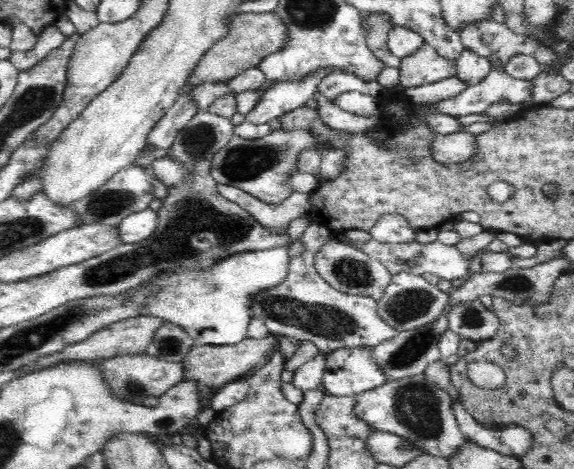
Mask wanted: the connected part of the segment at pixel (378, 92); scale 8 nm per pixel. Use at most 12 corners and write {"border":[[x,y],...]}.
{"border":[[333,72],[317,86],[328,100],[344,91],[373,97],[388,92],[376,79]]}

